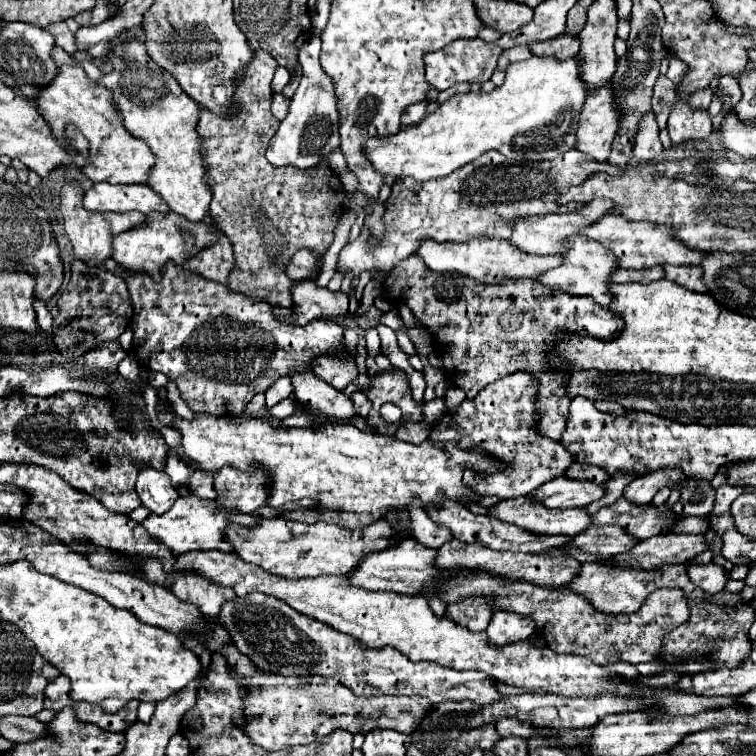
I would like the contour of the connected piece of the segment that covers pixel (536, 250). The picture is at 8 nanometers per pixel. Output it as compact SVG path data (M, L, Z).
M593 200L589 202L583 210L579 212L569 212L569 214L549 214L549 216L529 216L529 218L519 218L513 224L513 236L511 242L521 248L523 252L529 254L561 254L563 252L563 240L581 234L583 228L595 224L601 216L609 214L615 208L615 202L611 200Z

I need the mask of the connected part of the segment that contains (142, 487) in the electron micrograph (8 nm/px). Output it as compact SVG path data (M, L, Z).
M143 468L137 478L137 494L143 502L145 508L149 508L153 514L163 514L167 512L175 498L179 498L177 490L171 484L171 478L165 472L153 470L153 468Z

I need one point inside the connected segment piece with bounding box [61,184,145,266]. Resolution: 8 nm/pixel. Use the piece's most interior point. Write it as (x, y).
(91, 235)

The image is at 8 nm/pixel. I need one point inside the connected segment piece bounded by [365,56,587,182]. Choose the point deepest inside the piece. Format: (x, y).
(531, 116)

